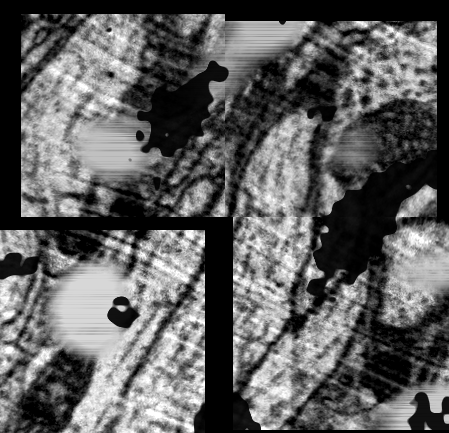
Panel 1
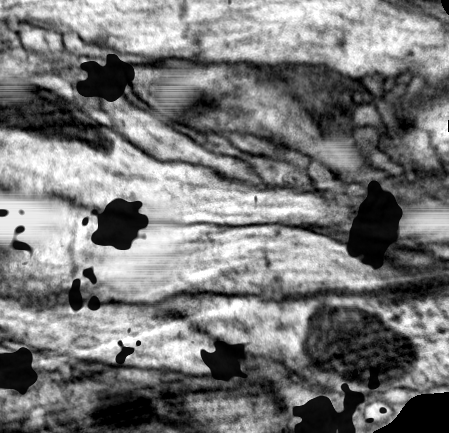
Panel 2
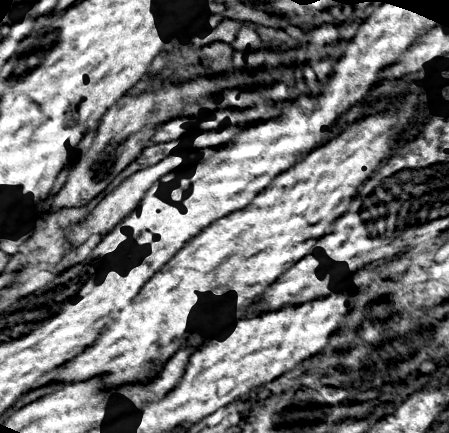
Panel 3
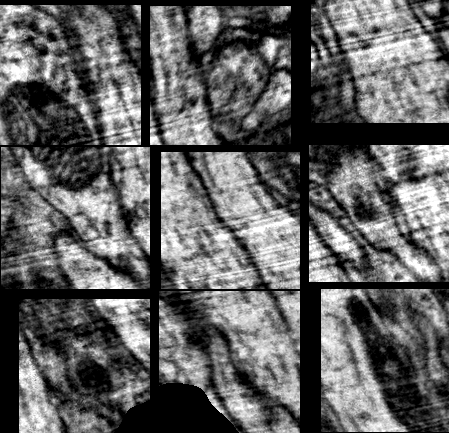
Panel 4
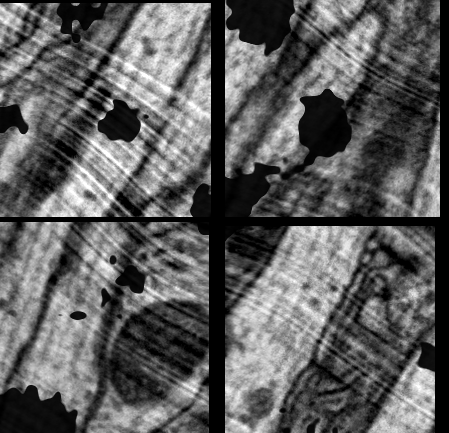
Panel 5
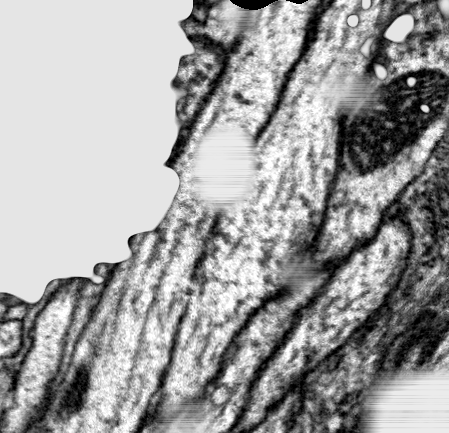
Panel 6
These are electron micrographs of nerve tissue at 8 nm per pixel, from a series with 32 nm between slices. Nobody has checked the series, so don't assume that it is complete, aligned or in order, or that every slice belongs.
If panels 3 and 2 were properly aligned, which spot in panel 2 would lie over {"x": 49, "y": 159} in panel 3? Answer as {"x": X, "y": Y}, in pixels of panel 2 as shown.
{"x": 152, "y": 39}

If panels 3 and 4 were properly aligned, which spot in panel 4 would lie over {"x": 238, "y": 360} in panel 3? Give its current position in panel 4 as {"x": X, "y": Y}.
{"x": 163, "y": 344}

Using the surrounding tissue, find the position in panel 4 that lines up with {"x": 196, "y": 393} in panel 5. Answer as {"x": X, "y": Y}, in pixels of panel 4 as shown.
{"x": 28, "y": 175}

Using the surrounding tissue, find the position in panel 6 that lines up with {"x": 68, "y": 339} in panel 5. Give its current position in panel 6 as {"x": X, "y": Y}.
{"x": 308, "y": 120}

